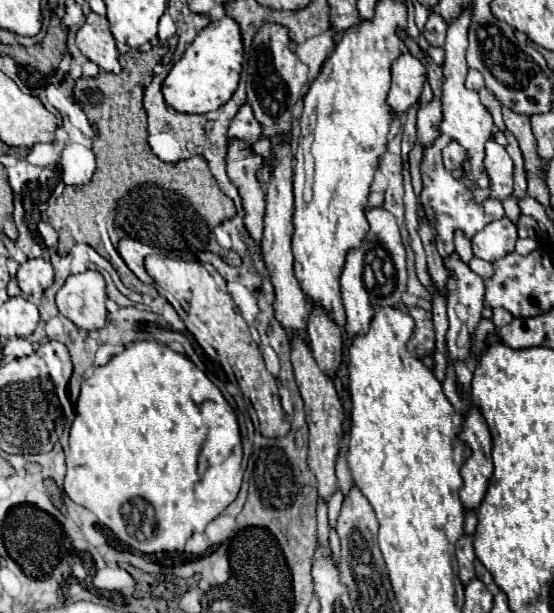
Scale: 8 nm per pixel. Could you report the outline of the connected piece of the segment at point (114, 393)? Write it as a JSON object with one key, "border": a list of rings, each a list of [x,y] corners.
{"border":[[[133,342],[121,354],[113,356],[105,366],[95,366],[87,372],[81,384],[79,400],[75,404],[76,417],[70,429],[69,450],[65,452],[67,471],[63,490],[79,506],[91,510],[98,523],[107,526],[119,540],[139,550],[141,554],[155,552],[181,552],[185,542],[195,532],[205,532],[205,526],[217,518],[239,494],[243,469],[241,467],[243,449],[239,424],[233,408],[223,398],[219,388],[185,356],[173,352],[169,346],[159,342]]]}

